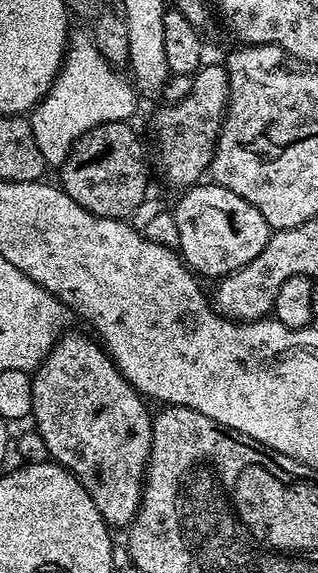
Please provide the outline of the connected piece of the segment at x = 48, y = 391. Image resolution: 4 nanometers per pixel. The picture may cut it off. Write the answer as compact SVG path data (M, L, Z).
M64 331L60 335L32 375L31 416L35 420L34 427L44 440L54 463L68 468L84 482L92 482L93 479L99 482L95 485L92 483L89 491L103 521L112 529L126 529L139 513L139 503L143 500L145 473L151 459L153 416L147 413L148 401L120 374L106 351L90 335L82 336L79 332L71 331Z

